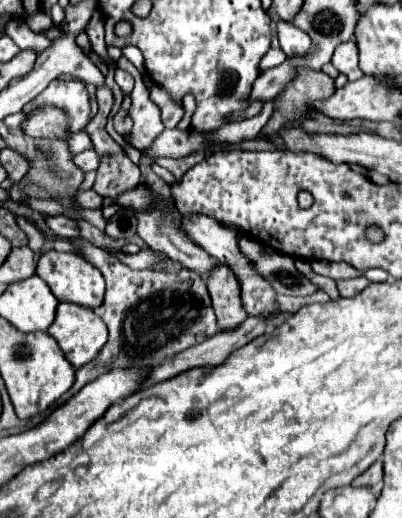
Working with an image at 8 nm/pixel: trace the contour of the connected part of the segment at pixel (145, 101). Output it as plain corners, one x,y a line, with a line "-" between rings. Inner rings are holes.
122,56
117,66
130,73
135,80
130,94
132,104
128,111
130,118
134,120
134,126
130,134
124,136
124,140
136,150
144,150
164,130
164,124
160,120
160,108
150,100
149,91
143,84
140,72
127,58

